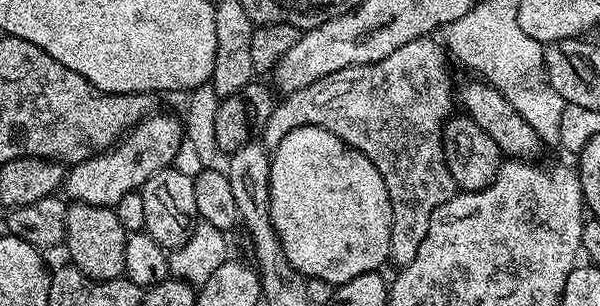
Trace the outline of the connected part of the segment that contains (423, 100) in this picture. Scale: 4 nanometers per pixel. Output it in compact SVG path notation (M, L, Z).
M438 38L414 39L401 45L401 49L393 49L393 53L381 61L329 73L329 77L313 81L313 85L305 89L284 94L280 98L283 100L280 103L278 100L272 106L261 123L261 142L268 149L274 149L285 137L285 133L298 127L327 127L334 135L341 137L341 141L350 147L356 147L365 153L365 157L369 157L369 161L373 161L373 165L377 165L377 173L381 173L385 189L389 189L391 202L389 259L399 269L408 267L417 257L417 249L421 249L421 241L425 241L429 221L435 210L457 193L443 152L443 124L453 115L447 59L449 60L448 52Z

